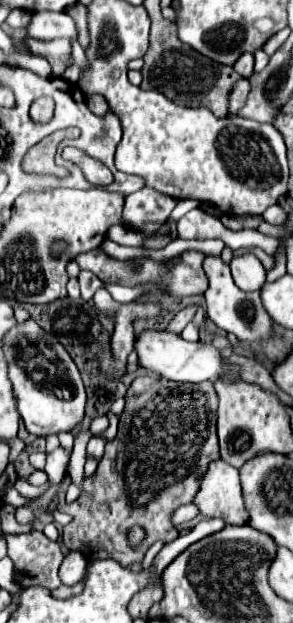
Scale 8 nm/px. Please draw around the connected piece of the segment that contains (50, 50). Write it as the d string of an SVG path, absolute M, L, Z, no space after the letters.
M25 37L27 47L35 53L35 55L47 55L49 59L55 59L55 77L61 77L61 73L65 71L67 63L65 59L71 55L71 45L67 39L55 39L55 41L35 41L31 37Z

